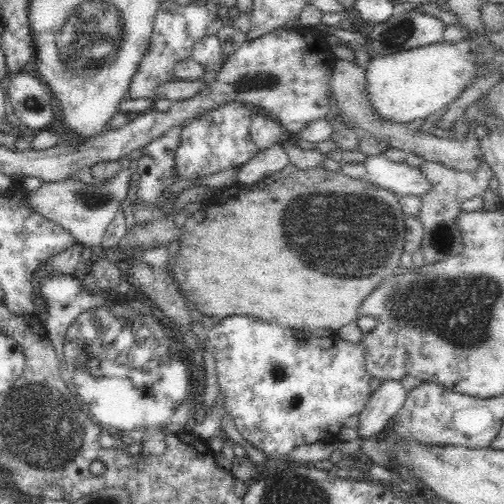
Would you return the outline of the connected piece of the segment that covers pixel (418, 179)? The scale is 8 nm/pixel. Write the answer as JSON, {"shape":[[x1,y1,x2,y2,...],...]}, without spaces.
{"shape":[[383,153,367,155,363,163,367,172,364,178,368,182,392,191,399,197,421,197,430,188,431,182,421,173,419,167,410,166,405,162,394,162]]}

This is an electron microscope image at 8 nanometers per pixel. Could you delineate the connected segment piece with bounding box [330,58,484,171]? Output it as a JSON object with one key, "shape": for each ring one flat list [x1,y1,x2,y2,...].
{"shape":[[334,58,330,65,330,89,336,99,336,107,346,116,348,122,352,123,353,128,359,128,361,134,368,134,378,142,383,142,384,147,394,147,402,149,407,153,412,152,420,155,425,161,434,161,446,165,458,171,475,171,475,168,484,162,482,149,479,139,474,134,466,135,464,140,456,138,442,138,429,132,410,130,407,125,394,124,387,120,382,120,370,106,367,99,367,80,365,70,355,61]]}

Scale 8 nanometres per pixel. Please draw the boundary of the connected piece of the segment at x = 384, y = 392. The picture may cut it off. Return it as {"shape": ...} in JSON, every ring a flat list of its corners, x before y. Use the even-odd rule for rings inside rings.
{"shape":[[386,380,372,392,366,406,359,412,357,425,360,440,376,438,390,418,402,408,407,390,400,380]]}

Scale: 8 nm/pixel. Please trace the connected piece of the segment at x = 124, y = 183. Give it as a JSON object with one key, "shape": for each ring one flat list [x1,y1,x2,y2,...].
{"shape":[[124,164,118,174,109,179,95,180,94,184,86,184,78,175,64,180,45,182,36,190,28,191,26,199,29,208,34,208,35,212,66,228,80,245,97,250,109,224,126,203,132,174,133,167]]}

